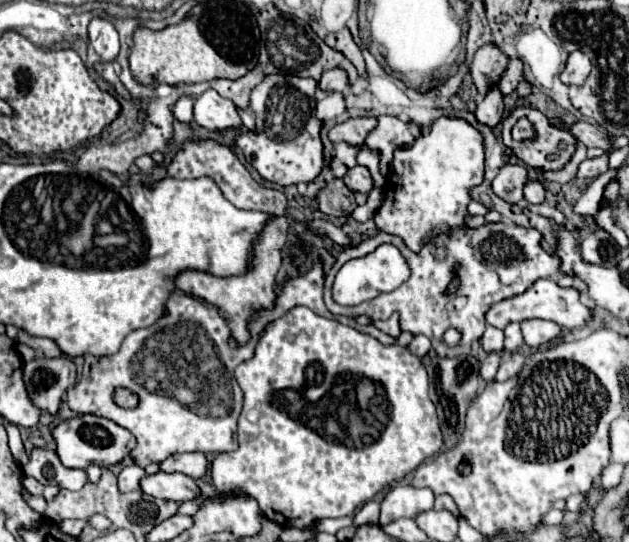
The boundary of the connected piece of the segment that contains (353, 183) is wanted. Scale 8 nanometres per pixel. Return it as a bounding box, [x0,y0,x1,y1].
[343,166,373,192]

